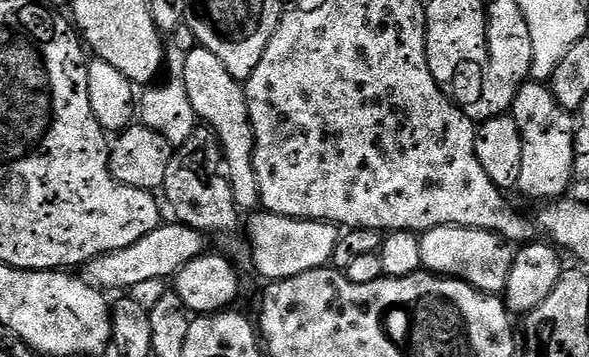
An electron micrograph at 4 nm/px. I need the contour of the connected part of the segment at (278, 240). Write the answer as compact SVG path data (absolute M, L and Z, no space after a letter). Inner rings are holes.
M253 212L249 218L249 250L253 253L253 266L269 282L278 282L303 272L326 269L333 261L335 244L339 237L338 227L331 222L312 222L310 218L288 218L268 212Z

